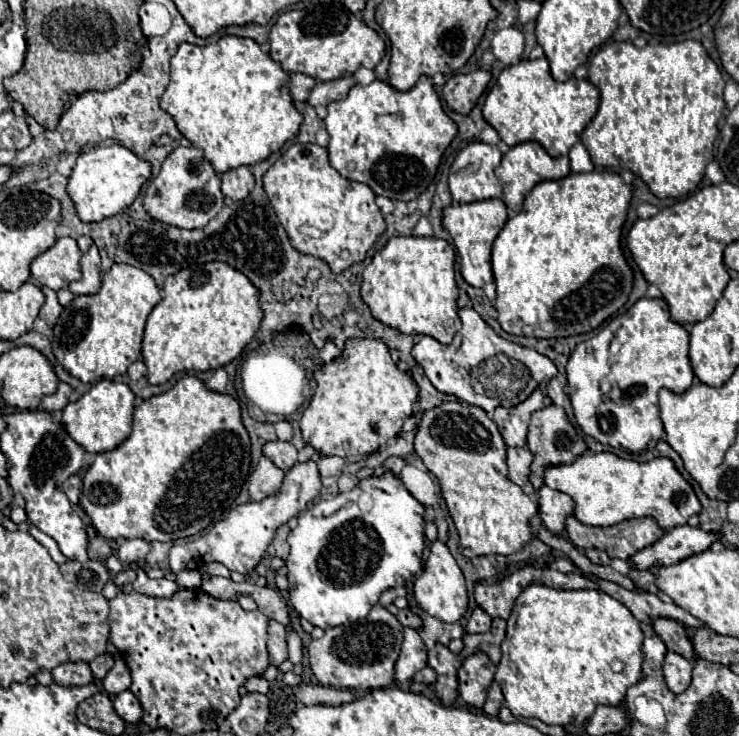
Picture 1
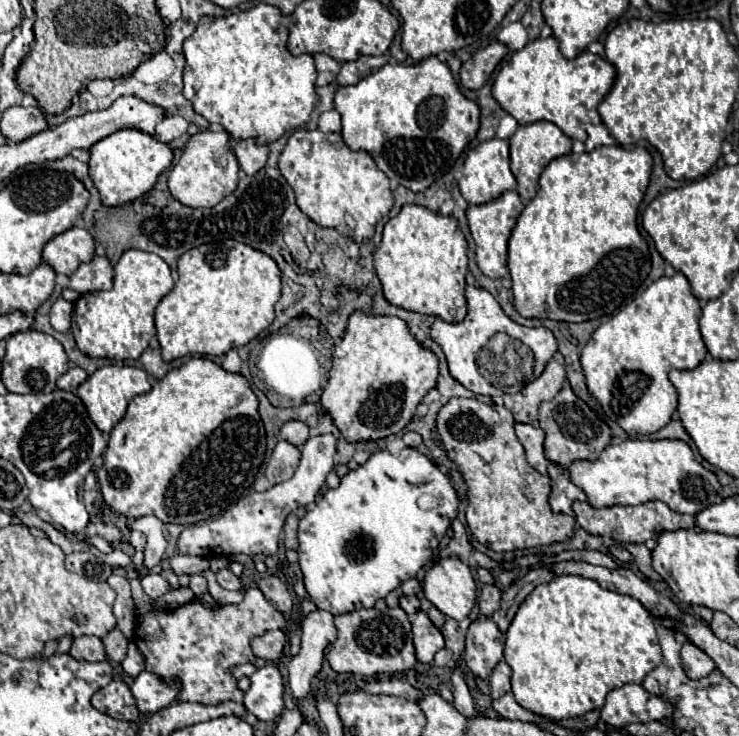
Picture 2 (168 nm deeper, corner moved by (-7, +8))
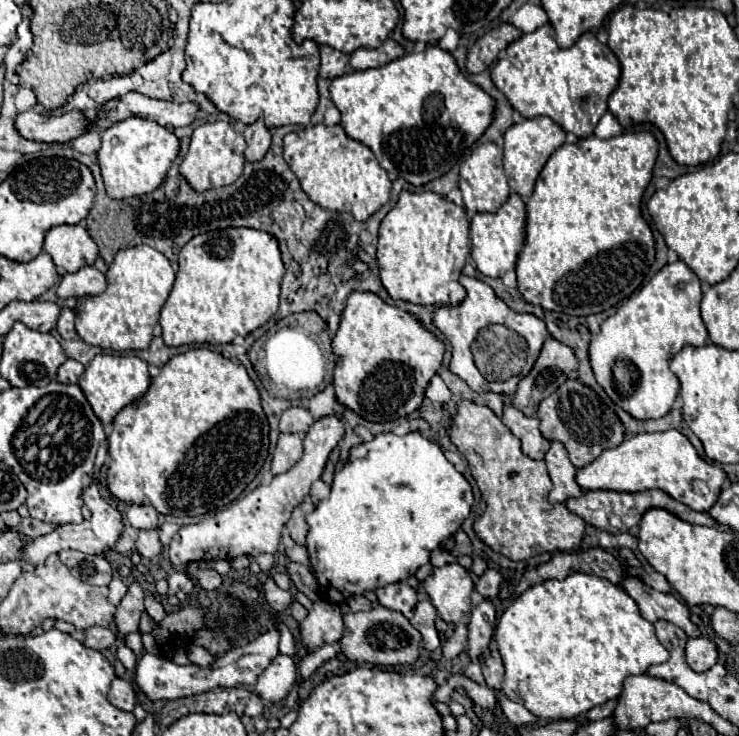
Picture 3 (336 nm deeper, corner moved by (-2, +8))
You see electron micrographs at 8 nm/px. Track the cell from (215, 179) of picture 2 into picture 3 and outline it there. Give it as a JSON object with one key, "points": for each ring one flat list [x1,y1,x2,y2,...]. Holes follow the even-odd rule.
{"points":[[215,121,215,123,199,125,191,135,191,145,189,145,189,151,183,159,183,163,179,165,179,173,199,193,231,185,237,181,237,177,243,171,243,165,245,165,243,151,245,151,243,135,239,131,235,131,235,127,231,123],[229,131,231,131,231,135,229,135]]}

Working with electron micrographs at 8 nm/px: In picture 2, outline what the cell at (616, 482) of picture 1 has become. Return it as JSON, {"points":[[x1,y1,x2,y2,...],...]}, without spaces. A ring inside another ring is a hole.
{"points":[[626,439,620,443,612,443,600,453,596,461,576,461,568,471,570,471,572,483,586,493,588,501,594,507,640,505,640,503,658,499,668,503,668,507,676,513,696,515,698,511,706,509,710,503,716,503,720,499,720,481,716,479,716,475,694,459,694,453,688,447,688,443,678,439,658,439,658,441]]}

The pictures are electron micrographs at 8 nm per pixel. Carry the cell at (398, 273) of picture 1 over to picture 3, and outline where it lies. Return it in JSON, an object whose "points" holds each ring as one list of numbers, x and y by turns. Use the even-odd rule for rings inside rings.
{"points":[[401,191,397,205,385,215,379,227,377,243,377,265,379,277,387,293,397,301,407,301,415,305,459,305,465,299,465,289,459,285,459,277,469,253,469,223,465,219,465,209,447,201,437,193,407,193]]}

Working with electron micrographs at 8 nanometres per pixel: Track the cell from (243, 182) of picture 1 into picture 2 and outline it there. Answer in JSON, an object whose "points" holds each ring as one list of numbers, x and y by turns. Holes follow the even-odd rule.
{"points":[[238,139,232,141,232,149,238,157,238,163,246,175,254,175,266,165,268,145,258,145,256,139]]}

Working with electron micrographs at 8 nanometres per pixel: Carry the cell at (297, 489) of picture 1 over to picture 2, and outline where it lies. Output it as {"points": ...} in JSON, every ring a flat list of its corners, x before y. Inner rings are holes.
{"points":[[326,433,326,435,310,437,302,445,300,465,288,481,278,483,264,493,246,495,218,519,204,521,194,527,186,527,182,531,182,535,178,537,178,551,182,555,198,555,204,559,212,559,218,555,238,555,238,553,276,555,280,531,284,527,288,513,300,505,306,507,306,505,314,503,316,493,320,491,320,487,326,481,326,475,334,469,334,455,336,455,336,437,334,435]]}

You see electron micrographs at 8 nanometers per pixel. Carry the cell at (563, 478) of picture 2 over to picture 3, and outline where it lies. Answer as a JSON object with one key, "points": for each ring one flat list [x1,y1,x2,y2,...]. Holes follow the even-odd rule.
{"points":[[553,443,551,449,545,455,547,471,553,481,553,489,549,493,549,503,565,503,569,497,581,497,583,491,575,483,575,473,577,469,571,465,565,447,561,443]]}

